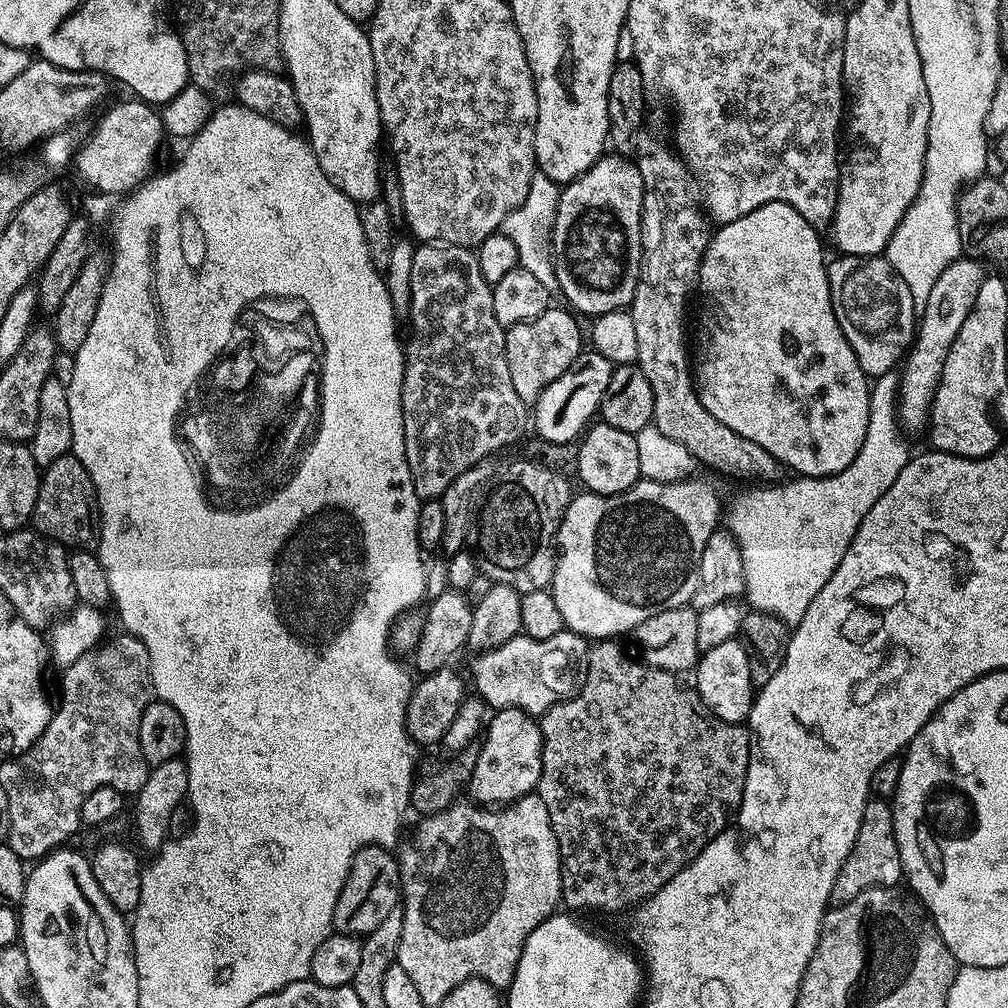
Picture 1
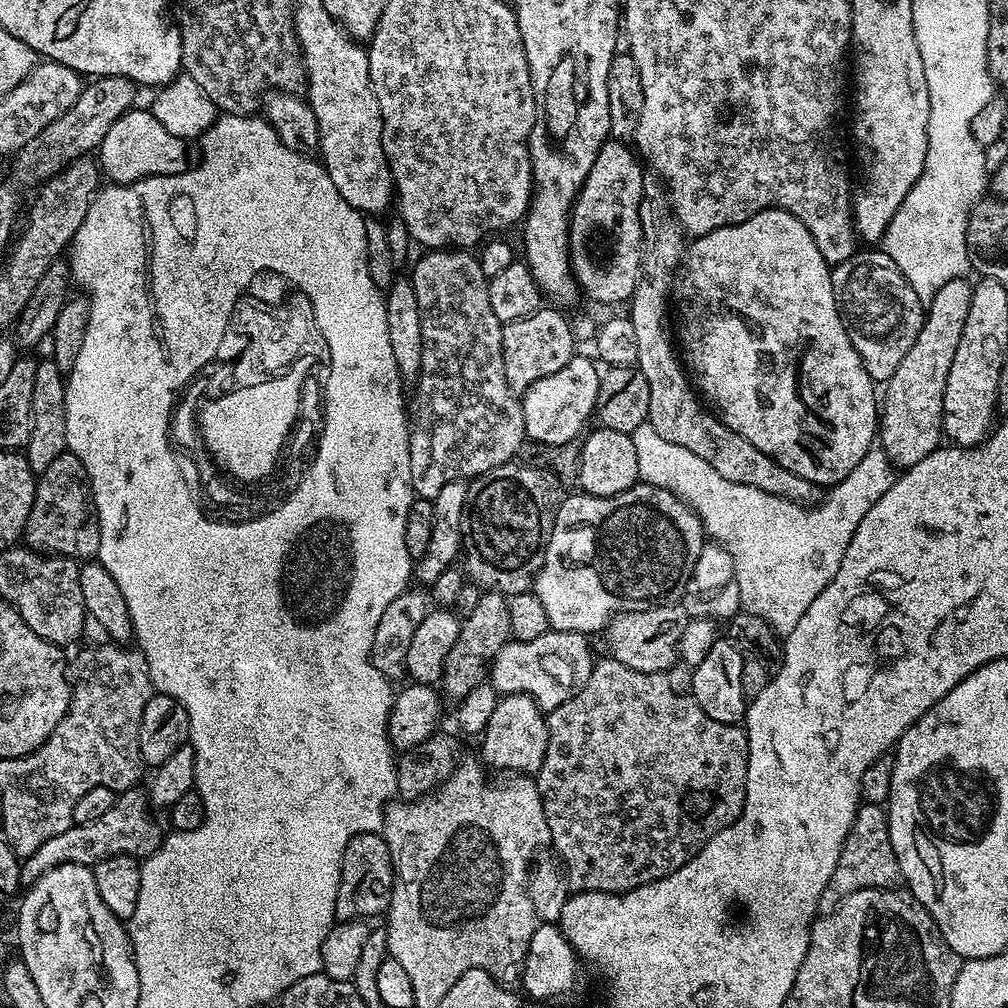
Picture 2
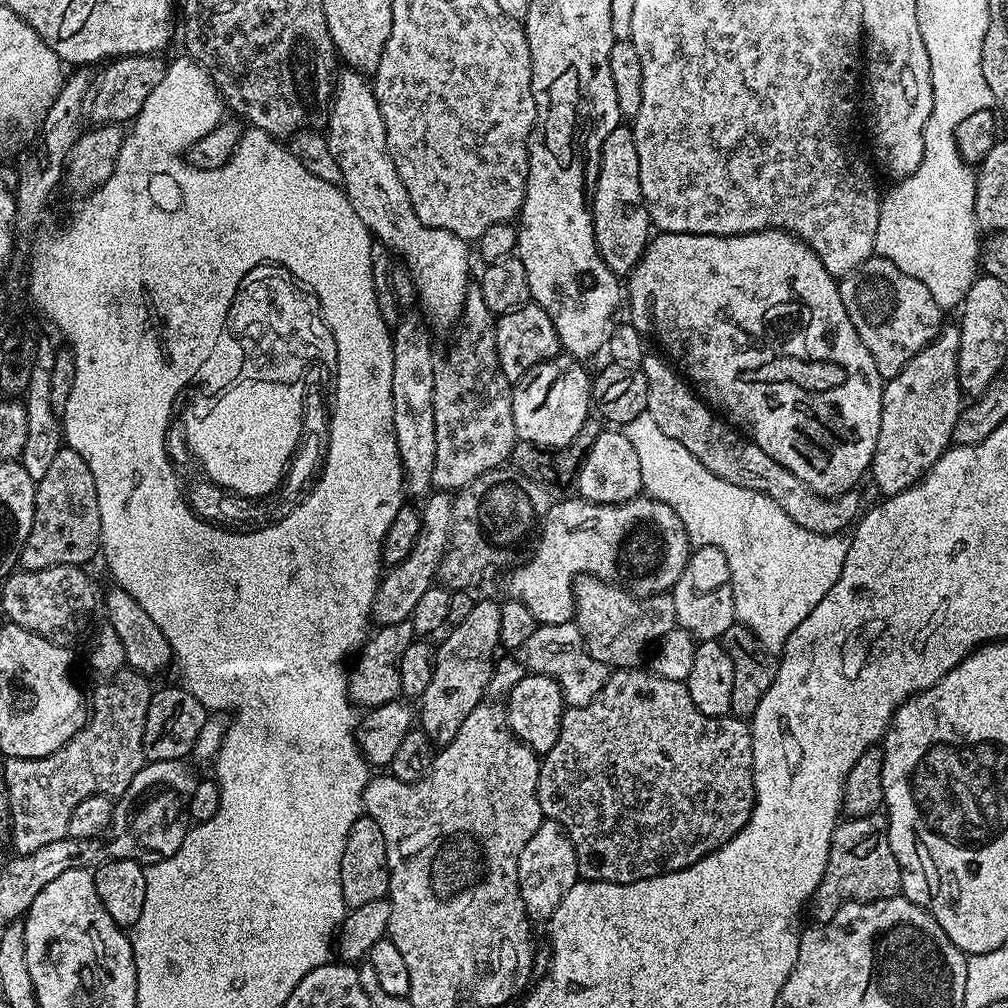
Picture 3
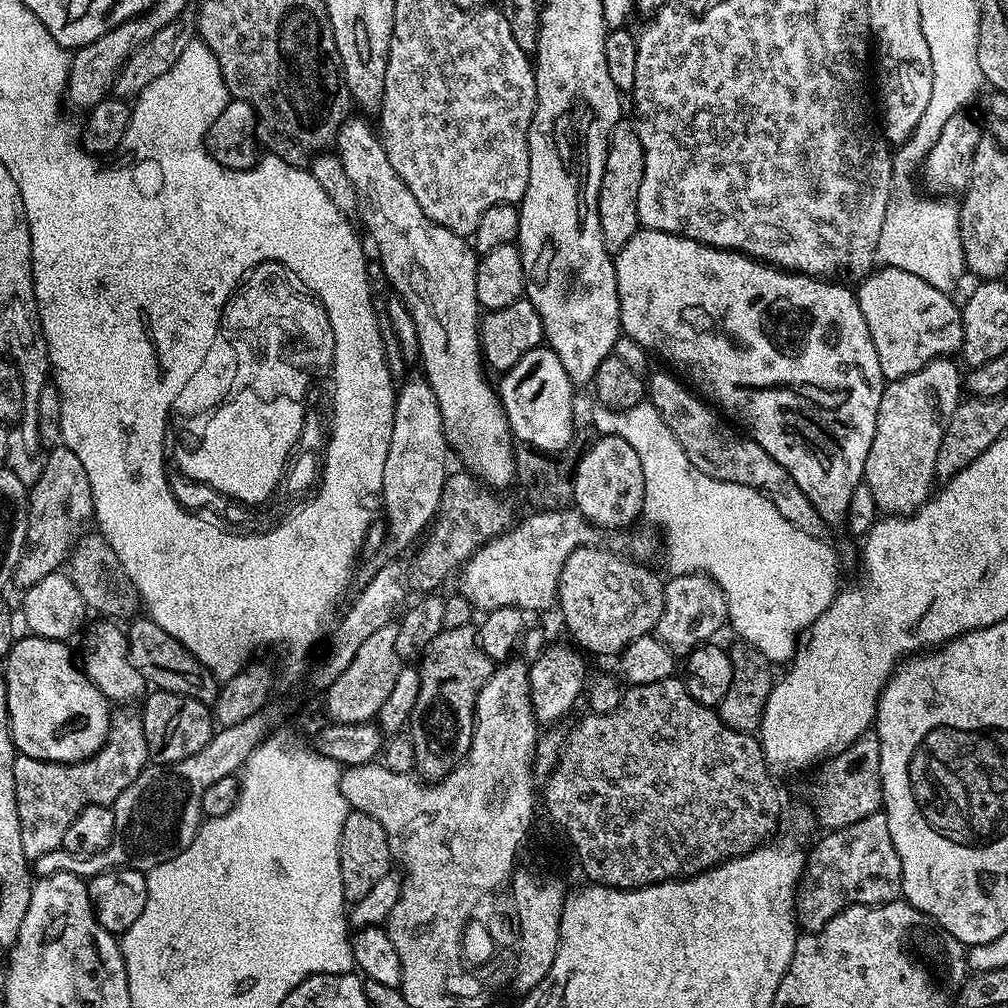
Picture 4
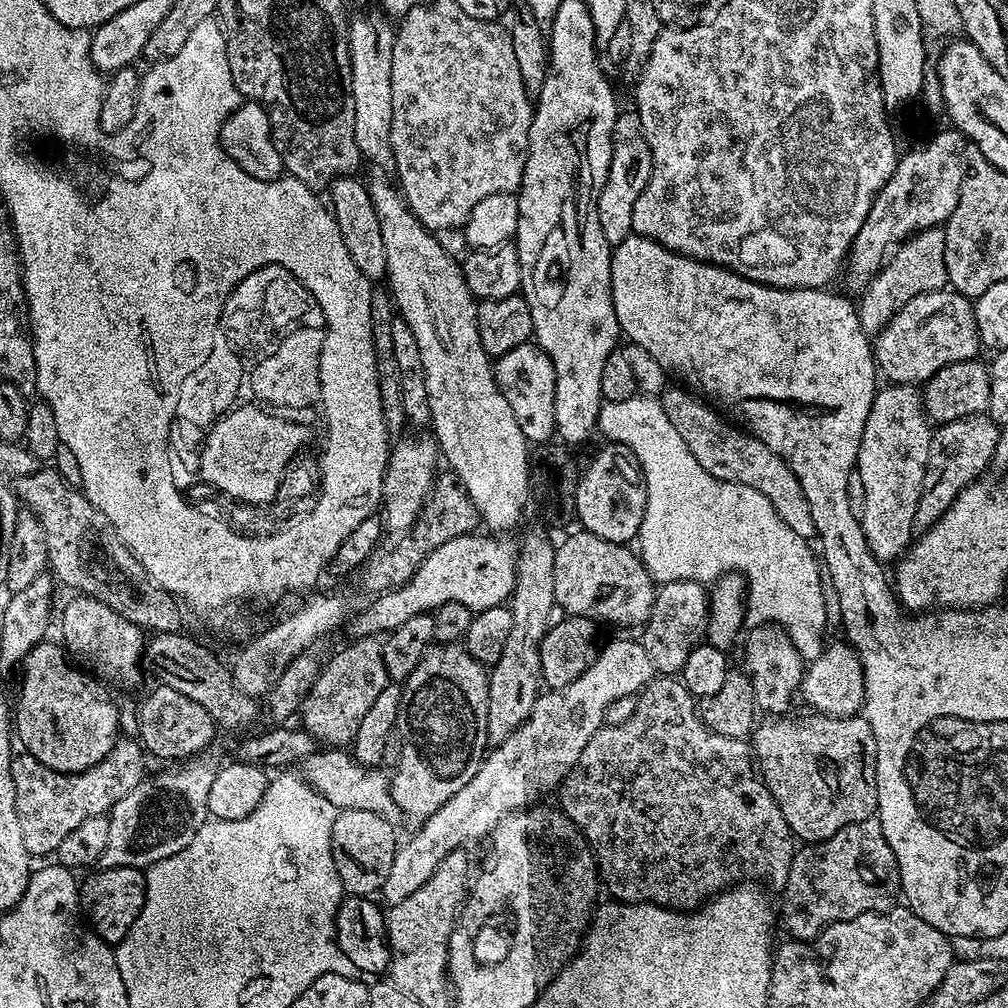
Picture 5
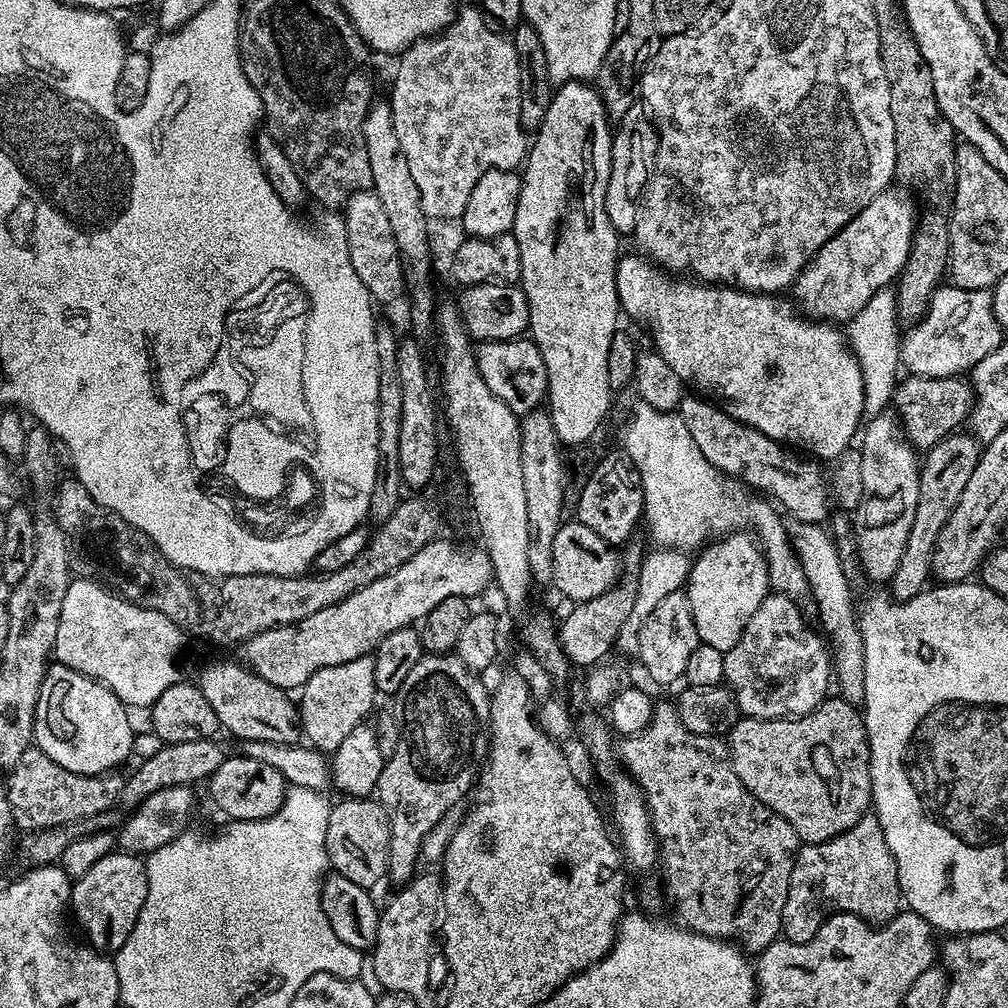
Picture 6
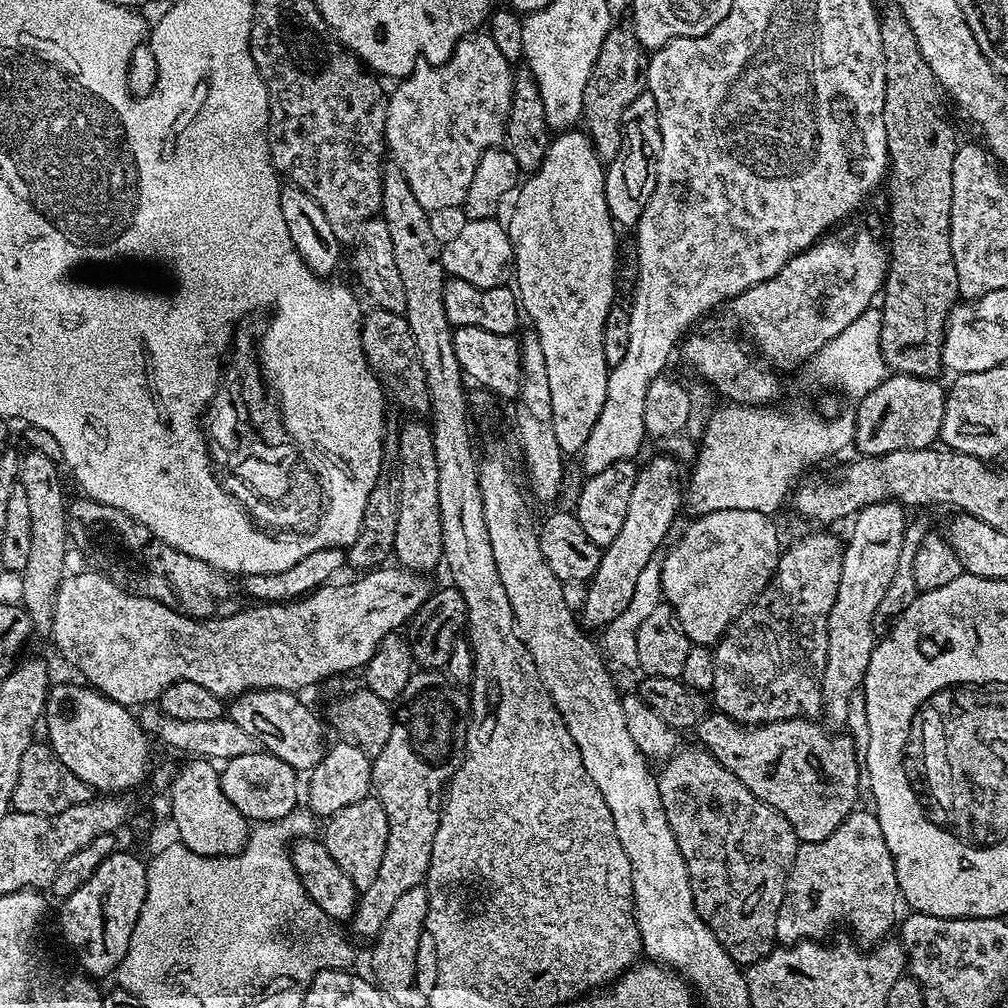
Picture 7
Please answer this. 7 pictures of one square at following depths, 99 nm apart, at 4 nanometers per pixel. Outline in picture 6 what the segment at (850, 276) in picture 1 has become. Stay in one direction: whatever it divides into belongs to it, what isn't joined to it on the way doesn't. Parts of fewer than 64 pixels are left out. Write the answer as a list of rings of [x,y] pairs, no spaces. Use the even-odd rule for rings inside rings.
[[[937,288],[924,315],[909,328],[912,329],[904,332],[900,341],[900,363],[905,373],[926,378],[971,373],[973,366],[982,362],[1002,339],[1002,329],[992,309],[992,294],[986,288]]]

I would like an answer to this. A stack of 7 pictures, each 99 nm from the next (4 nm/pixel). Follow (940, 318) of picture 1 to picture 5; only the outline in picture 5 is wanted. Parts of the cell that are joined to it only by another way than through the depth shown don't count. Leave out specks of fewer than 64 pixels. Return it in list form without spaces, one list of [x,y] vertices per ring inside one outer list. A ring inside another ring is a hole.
[[[894,383],[884,387],[881,387],[872,399],[870,414],[862,430],[862,442],[858,446],[855,475],[862,478],[864,509],[859,518],[862,530],[866,534],[866,542],[877,560],[889,562],[888,560],[895,561],[903,557],[913,543],[914,510],[918,510],[918,498],[922,494],[922,474],[926,458],[930,458],[934,428],[927,412],[924,411],[924,398],[919,387]]]

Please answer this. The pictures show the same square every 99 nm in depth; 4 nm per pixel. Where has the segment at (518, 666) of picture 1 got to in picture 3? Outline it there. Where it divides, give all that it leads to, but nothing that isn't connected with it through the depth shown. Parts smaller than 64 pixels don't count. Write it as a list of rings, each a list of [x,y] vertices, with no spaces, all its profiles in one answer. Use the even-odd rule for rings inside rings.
[[[575,622],[541,624],[522,649],[522,661],[527,671],[537,676],[554,678],[554,682],[558,682],[560,688],[563,688],[565,705],[570,708],[586,706],[591,702],[610,675],[610,669],[586,651],[577,650],[568,660],[568,636],[576,638],[579,635],[580,627]]]

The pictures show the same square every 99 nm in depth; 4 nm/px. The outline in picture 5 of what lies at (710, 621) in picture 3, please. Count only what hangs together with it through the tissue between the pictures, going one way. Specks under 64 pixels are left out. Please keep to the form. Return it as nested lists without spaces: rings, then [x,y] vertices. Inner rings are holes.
[[[675,580],[657,587],[652,613],[642,626],[642,643],[659,675],[683,673],[690,650],[694,650],[707,637],[709,603],[709,589],[698,580]]]

